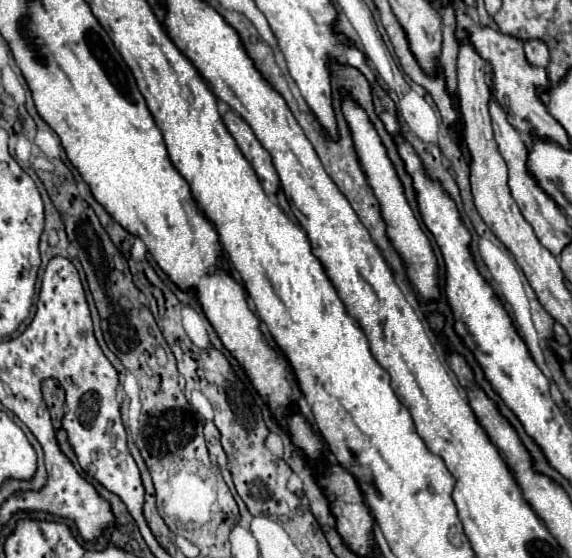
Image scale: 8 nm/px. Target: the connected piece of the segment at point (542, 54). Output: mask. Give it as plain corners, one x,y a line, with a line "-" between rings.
526,40
524,42
526,58
534,66
546,66
548,64
548,46
542,40

